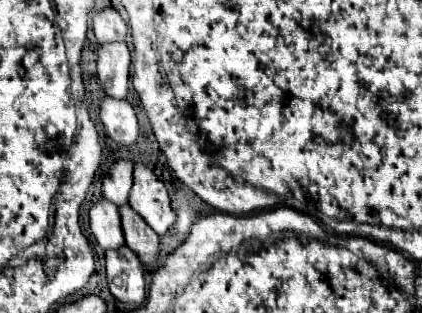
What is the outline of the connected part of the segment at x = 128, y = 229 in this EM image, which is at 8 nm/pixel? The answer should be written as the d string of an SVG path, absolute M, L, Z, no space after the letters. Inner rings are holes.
M123 205L119 213L121 213L127 247L135 251L135 255L145 267L149 267L151 263L157 263L161 259L159 257L159 241L161 241L159 235L129 205Z

